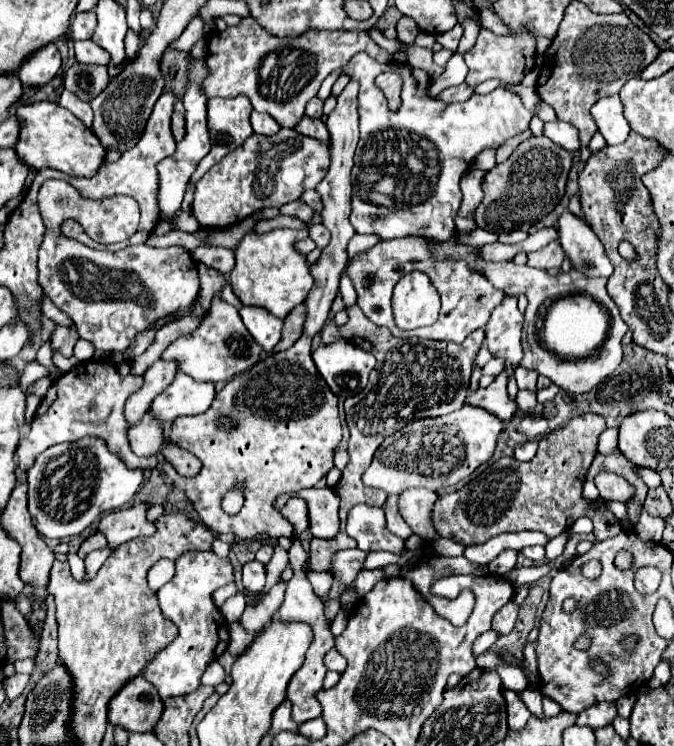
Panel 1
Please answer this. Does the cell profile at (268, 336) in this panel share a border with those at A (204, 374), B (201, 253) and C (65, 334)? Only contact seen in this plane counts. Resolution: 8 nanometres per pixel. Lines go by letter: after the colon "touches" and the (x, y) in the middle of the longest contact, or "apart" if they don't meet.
A: touches (249, 333)
B: apart
C: apart

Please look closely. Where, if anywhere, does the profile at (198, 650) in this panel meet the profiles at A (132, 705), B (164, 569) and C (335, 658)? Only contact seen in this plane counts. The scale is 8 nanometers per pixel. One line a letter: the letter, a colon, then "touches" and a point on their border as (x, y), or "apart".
A: touches (153, 685)
B: touches (172, 576)
C: apart

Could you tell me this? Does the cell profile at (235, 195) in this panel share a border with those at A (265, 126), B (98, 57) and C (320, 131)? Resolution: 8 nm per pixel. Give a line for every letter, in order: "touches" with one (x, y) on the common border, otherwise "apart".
A: touches (268, 135)
B: apart
C: touches (310, 136)

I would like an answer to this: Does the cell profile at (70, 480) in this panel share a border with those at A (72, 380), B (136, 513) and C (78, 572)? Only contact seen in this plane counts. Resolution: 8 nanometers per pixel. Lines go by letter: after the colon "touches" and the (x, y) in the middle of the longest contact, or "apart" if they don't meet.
A: touches (82, 438)
B: touches (111, 511)
C: apart

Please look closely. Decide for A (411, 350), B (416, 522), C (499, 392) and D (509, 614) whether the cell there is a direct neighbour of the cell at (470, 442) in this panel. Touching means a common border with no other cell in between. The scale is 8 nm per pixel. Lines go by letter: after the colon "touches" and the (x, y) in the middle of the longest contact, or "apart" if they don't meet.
A: touches (390, 435)
B: touches (418, 487)
C: touches (487, 410)
D: apart

